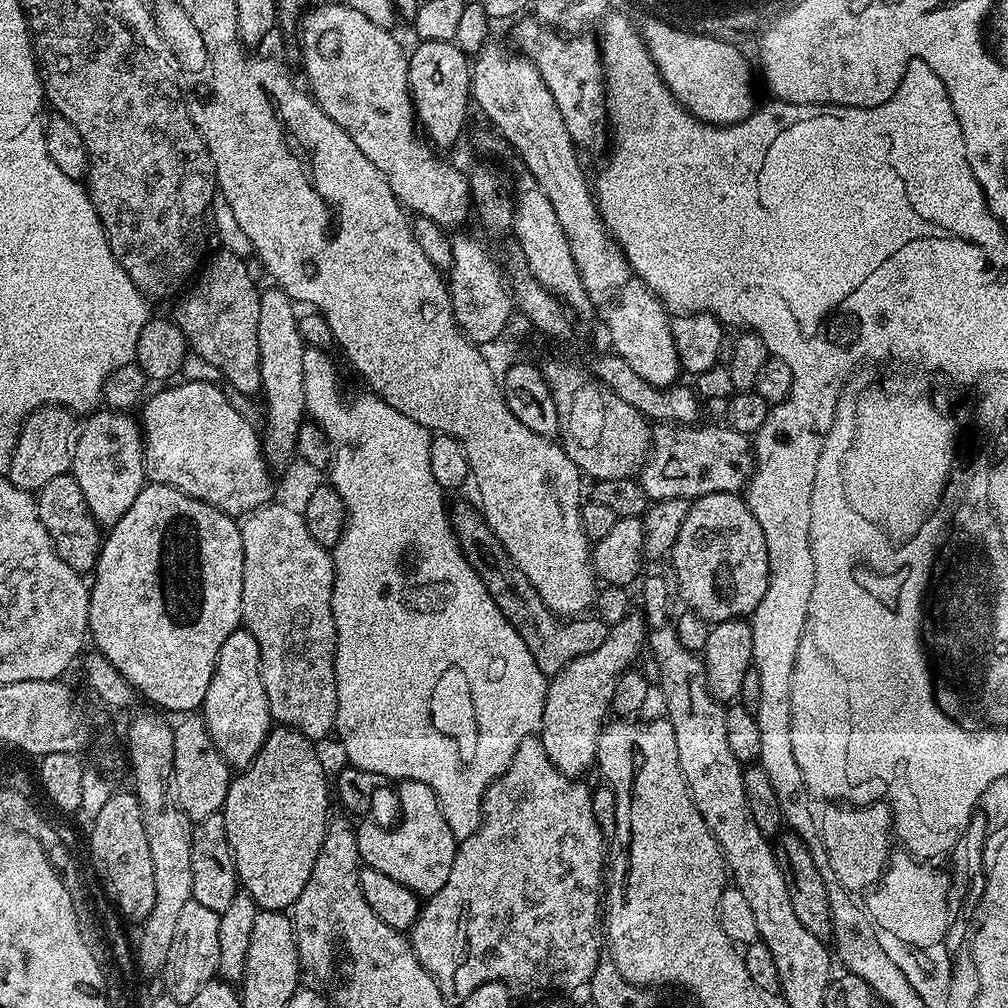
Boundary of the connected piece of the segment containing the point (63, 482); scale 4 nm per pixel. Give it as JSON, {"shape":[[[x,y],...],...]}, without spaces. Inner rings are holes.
{"shape":[[[70,474],[59,476],[46,482],[46,486],[35,493],[35,497],[38,518],[42,518],[42,526],[46,526],[62,562],[66,562],[66,566],[70,566],[75,572],[91,573],[100,557],[102,528],[90,514],[90,506],[86,506],[86,498],[82,498],[82,489],[78,487],[78,482]]]}

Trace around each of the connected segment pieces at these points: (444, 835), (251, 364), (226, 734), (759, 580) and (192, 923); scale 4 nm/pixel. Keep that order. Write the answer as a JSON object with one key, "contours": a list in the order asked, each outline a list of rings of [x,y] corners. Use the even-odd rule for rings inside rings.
{"contours":[[[[401,780],[398,788],[400,825],[397,828],[359,825],[356,828],[356,841],[360,858],[367,867],[382,870],[382,874],[394,878],[394,882],[406,886],[421,898],[427,898],[446,886],[446,878],[450,878],[450,866],[454,866],[458,841],[440,809],[434,790],[430,790],[426,782]]],[[[220,250],[216,260],[209,262],[208,269],[206,264],[195,277],[196,285],[194,280],[191,287],[175,301],[174,319],[188,340],[189,349],[195,355],[197,352],[210,367],[217,368],[229,380],[232,390],[252,398],[261,391],[258,314],[262,292],[260,288],[256,289],[248,273],[248,263],[243,256]]],[[[243,626],[236,628],[234,634],[230,634],[230,638],[222,642],[222,650],[218,650],[214,674],[210,678],[210,687],[206,690],[206,698],[202,705],[202,715],[210,738],[229,769],[243,770],[250,767],[272,731],[274,721],[270,714],[270,706],[266,702],[266,690],[262,686],[258,642],[254,642],[254,634],[250,634]]],[[[715,492],[695,497],[688,505],[686,522],[678,530],[678,538],[670,553],[672,568],[676,571],[674,588],[680,591],[687,607],[700,615],[709,625],[721,624],[727,620],[738,620],[751,617],[768,589],[768,551],[766,534],[758,526],[747,499],[734,492]]],[[[190,899],[178,917],[174,930],[174,939],[170,941],[170,950],[166,954],[166,966],[162,973],[163,991],[174,1002],[187,1006],[190,998],[198,998],[198,990],[210,981],[217,979],[218,966],[218,922],[220,913],[202,906],[202,902]]]]}

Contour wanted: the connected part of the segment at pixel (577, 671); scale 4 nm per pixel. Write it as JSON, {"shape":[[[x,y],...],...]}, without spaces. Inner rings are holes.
{"shape":[[[629,614],[617,624],[609,627],[606,638],[602,643],[595,645],[591,652],[571,660],[557,676],[548,680],[548,693],[544,699],[544,709],[538,738],[546,750],[553,766],[564,776],[580,778],[583,772],[593,771],[596,764],[596,751],[600,741],[602,725],[605,723],[604,715],[608,716],[611,706],[611,696],[614,694],[615,684],[625,671],[633,667],[632,659],[639,654],[640,648],[646,644],[646,621],[643,615]]]}

